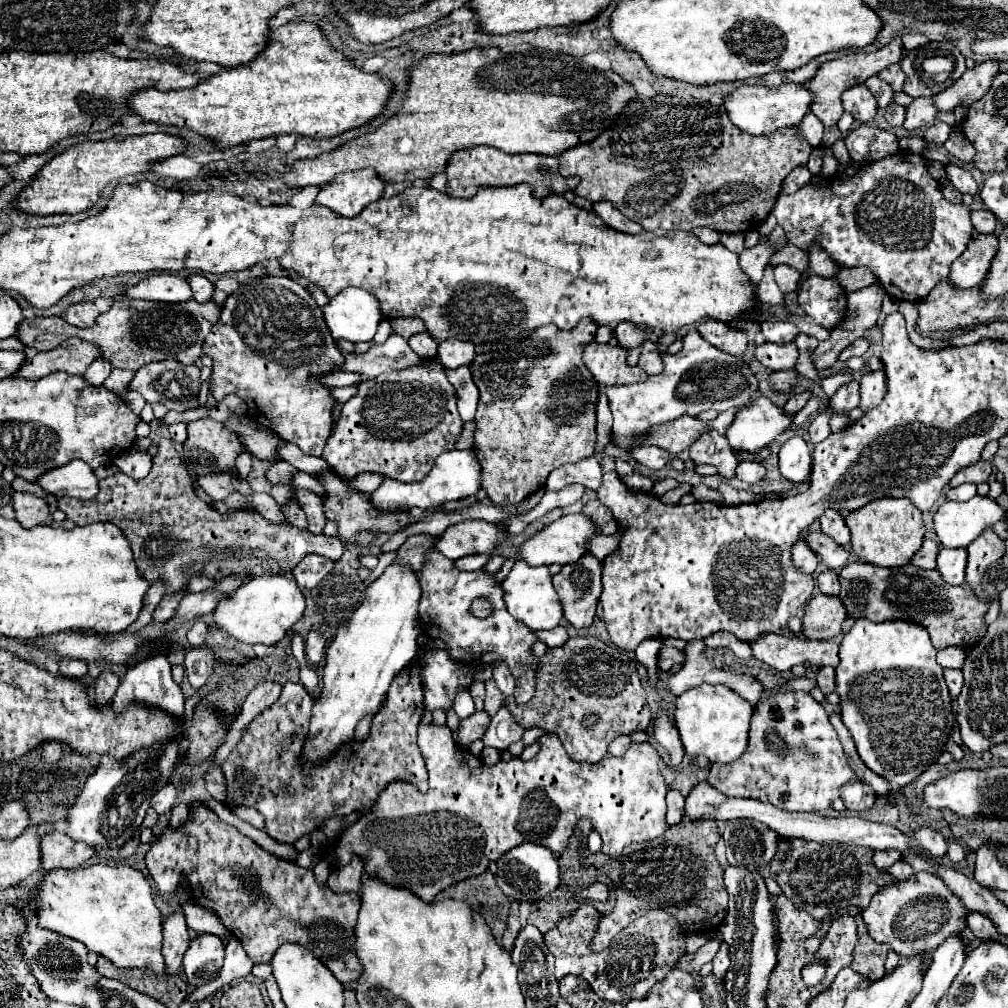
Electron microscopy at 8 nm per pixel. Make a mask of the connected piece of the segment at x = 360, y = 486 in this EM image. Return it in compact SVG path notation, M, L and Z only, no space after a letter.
M364 472L364 474L358 474L354 478L340 478L346 486L350 486L352 490L358 490L358 492L372 492L376 490L376 486L382 482L384 476L380 474L370 474L370 472Z

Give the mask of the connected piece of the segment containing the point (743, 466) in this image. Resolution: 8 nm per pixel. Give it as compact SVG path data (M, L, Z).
M740 462L736 468L736 478L748 484L756 484L766 476L766 468L758 462Z

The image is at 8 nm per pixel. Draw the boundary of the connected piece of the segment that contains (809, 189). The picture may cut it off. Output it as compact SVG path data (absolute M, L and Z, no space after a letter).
M908 152L862 164L860 170L850 178L838 172L826 184L810 182L794 194L780 194L772 214L784 228L790 244L796 244L806 252L818 244L836 264L846 268L870 266L872 274L892 298L910 302L926 298L940 280L948 278L950 264L966 250L966 244L972 236L970 208L964 202L952 204L944 200L942 192L938 190L938 182L926 168L926 158Z

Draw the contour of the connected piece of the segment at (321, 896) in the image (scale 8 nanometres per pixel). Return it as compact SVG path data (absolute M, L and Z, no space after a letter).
M196 804L196 814L192 814L192 820L188 820L180 830L164 830L158 842L154 842L148 850L146 866L164 900L174 896L178 884L186 884L194 904L200 904L204 908L210 906L214 914L222 920L222 924L242 942L246 954L252 958L254 964L270 962L280 942L296 942L312 950L342 984L356 982L360 978L364 968L356 956L354 930L362 900L360 892L334 894L330 888L320 888L314 880L312 870L302 868L296 862L288 862L268 854L248 836L240 834L236 828L222 824L216 818L216 814L208 810L204 804Z

